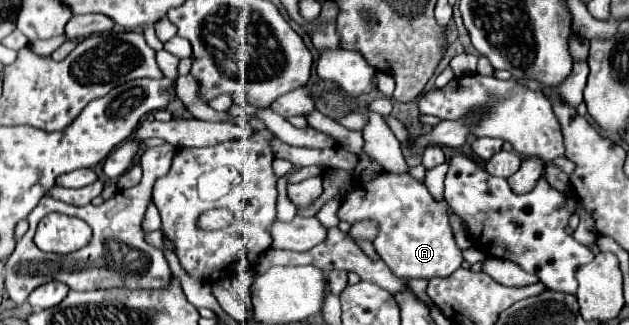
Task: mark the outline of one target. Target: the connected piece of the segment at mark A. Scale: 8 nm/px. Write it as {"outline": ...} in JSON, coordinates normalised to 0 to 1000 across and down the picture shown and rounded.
{"outline":[[[604,529],[598,554],[563,566],[560,585],[544,609],[537,671],[566,689],[572,677],[595,677],[601,689],[601,726],[595,732],[595,763],[601,788],[623,825],[623,837],[633,855],[709,855],[734,812],[734,775],[722,745],[722,720],[712,683],[712,628],[703,615],[690,615],[680,591],[677,566],[671,554],[655,548],[652,535],[623,535],[623,529]]]}

